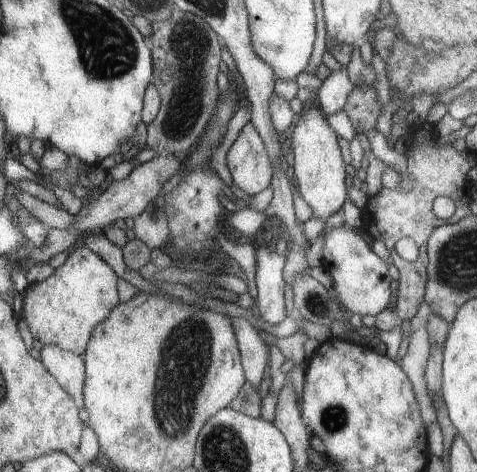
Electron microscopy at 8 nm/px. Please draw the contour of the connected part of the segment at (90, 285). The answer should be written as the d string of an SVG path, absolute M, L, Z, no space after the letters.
M84 244L77 246L76 250L69 255L67 261L48 279L35 282L25 291L25 315L34 339L40 341L44 346L49 344L61 345L66 350L77 355L85 356L89 351L89 343L93 339L95 329L99 329L101 323L109 317L115 305L119 305L117 296L117 274L109 266L108 260L97 255L95 250Z

